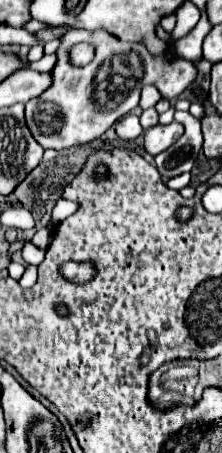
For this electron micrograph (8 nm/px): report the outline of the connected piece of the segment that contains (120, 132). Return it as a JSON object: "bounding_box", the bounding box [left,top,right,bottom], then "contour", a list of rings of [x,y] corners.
{"bounding_box":[115,114,143,140],"contour":[[[135,114],[123,116],[123,118],[117,122],[115,130],[117,130],[117,136],[123,138],[123,140],[135,140],[135,138],[141,136],[141,132],[143,132],[143,128],[141,128],[141,124],[139,124],[139,118],[137,118]]]}

